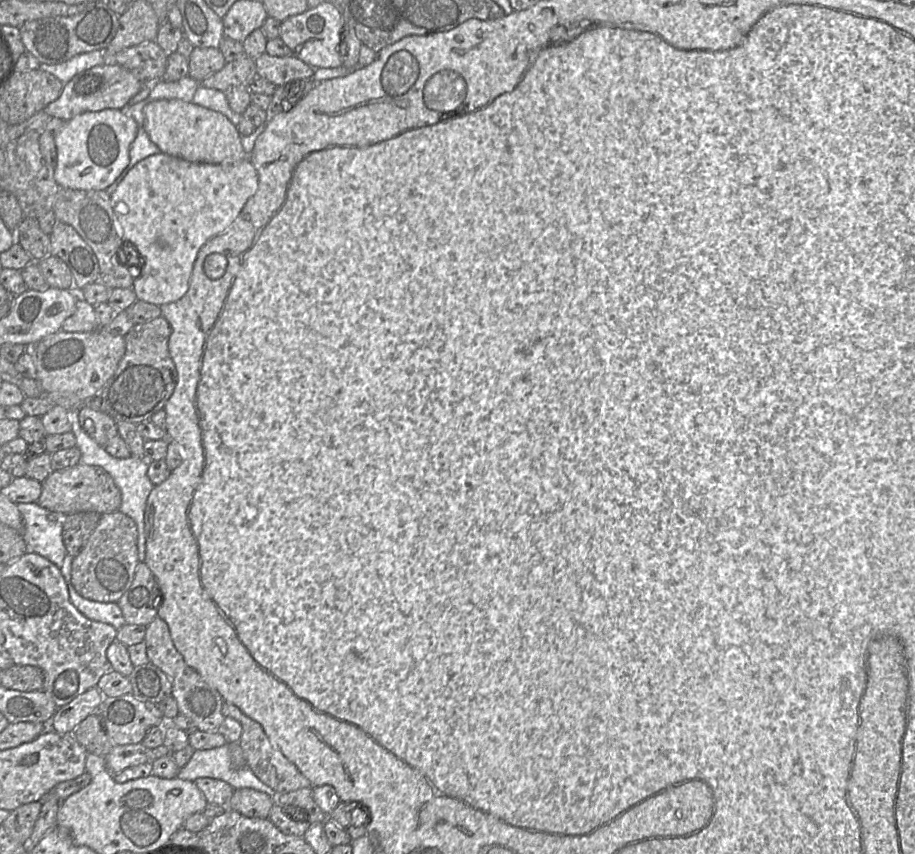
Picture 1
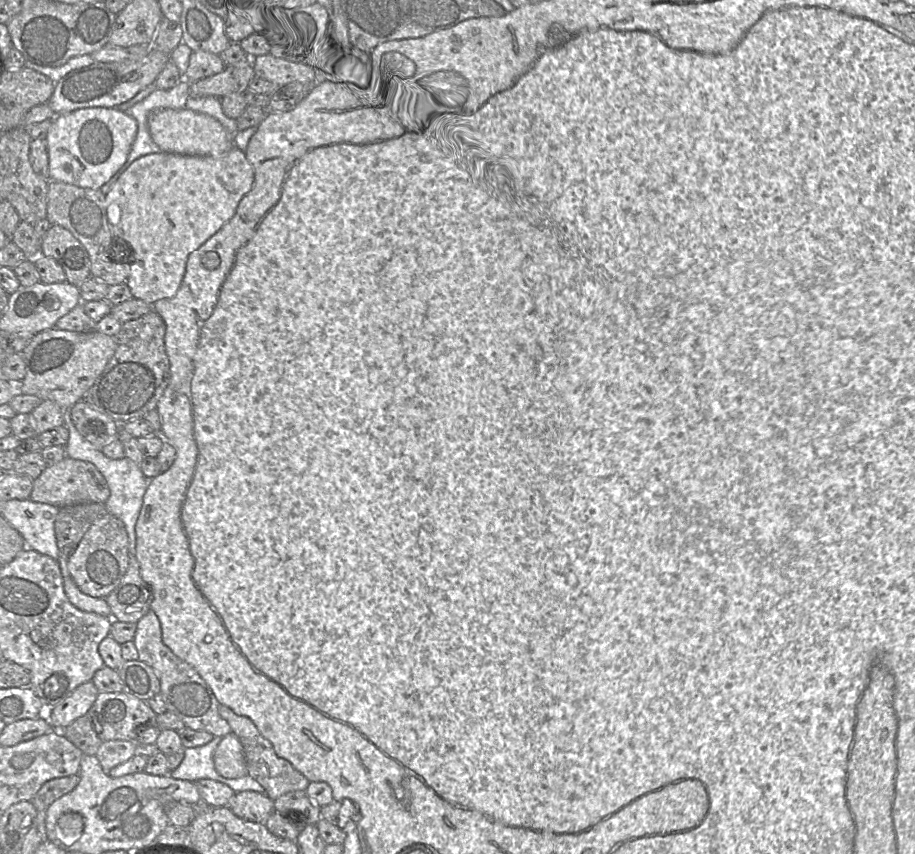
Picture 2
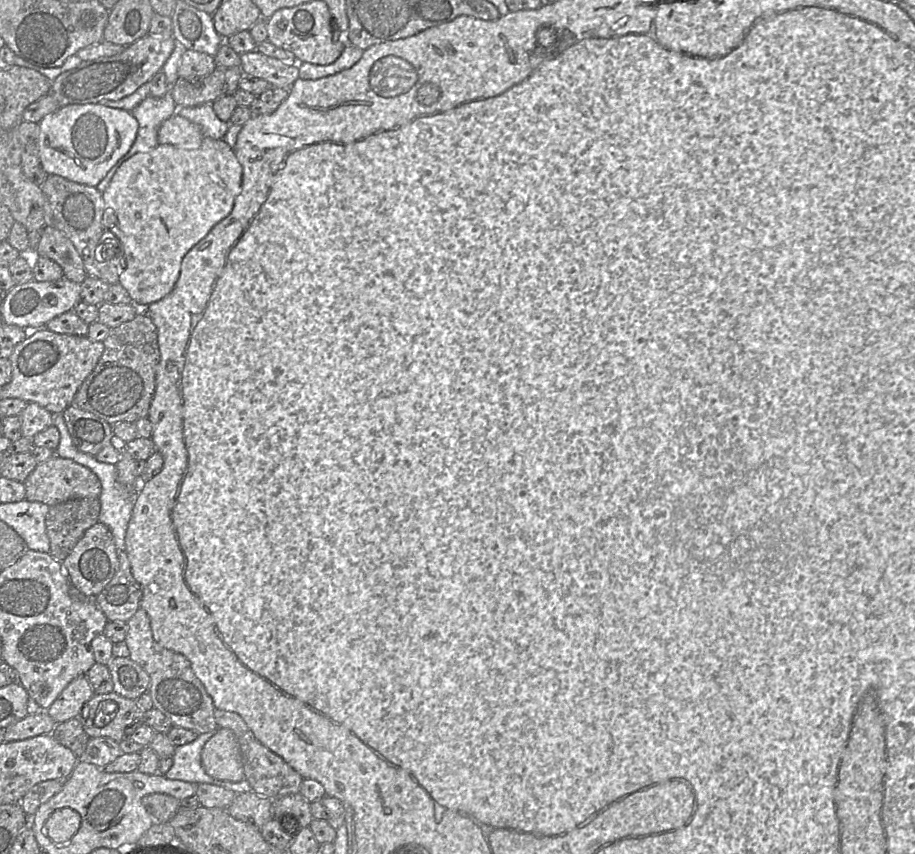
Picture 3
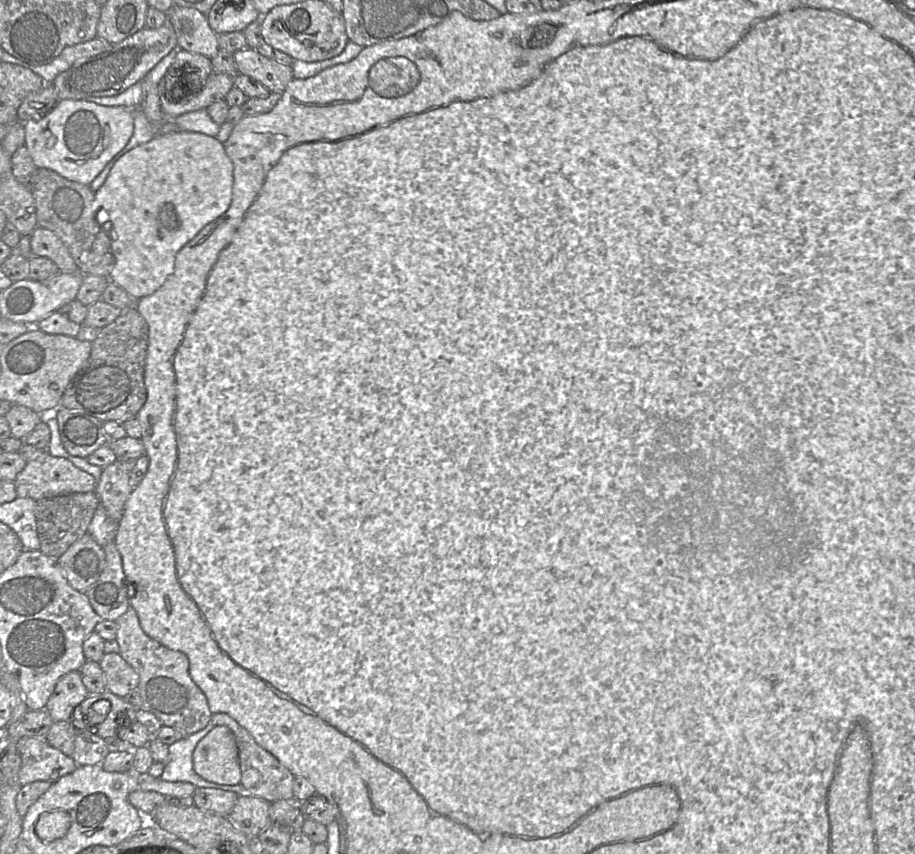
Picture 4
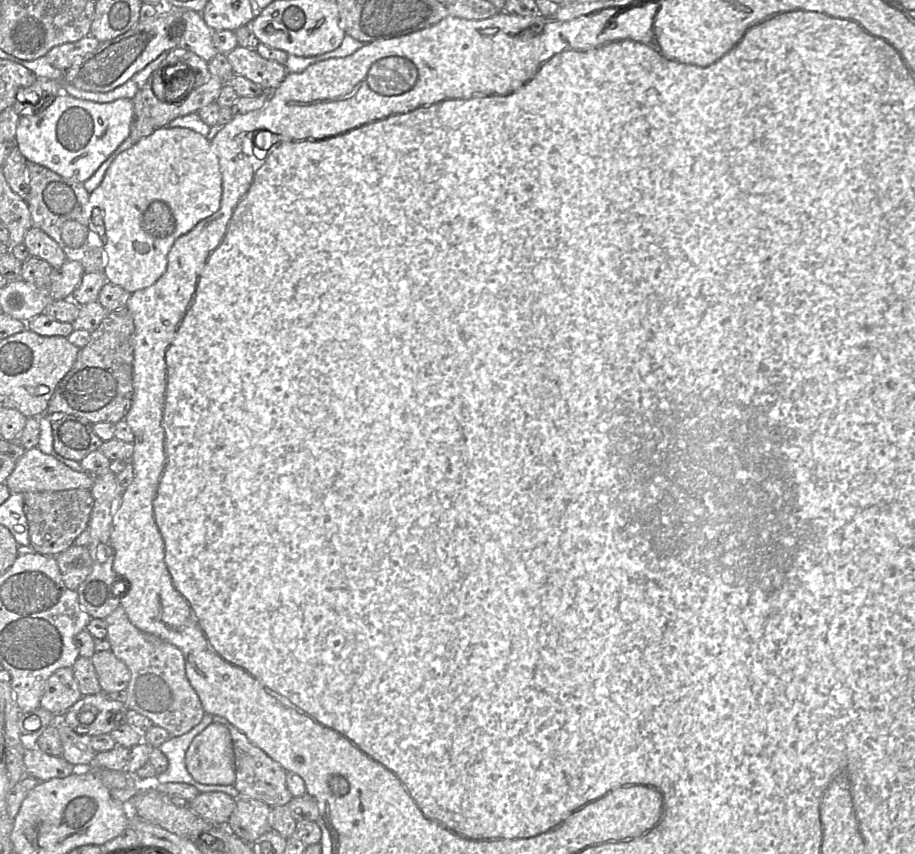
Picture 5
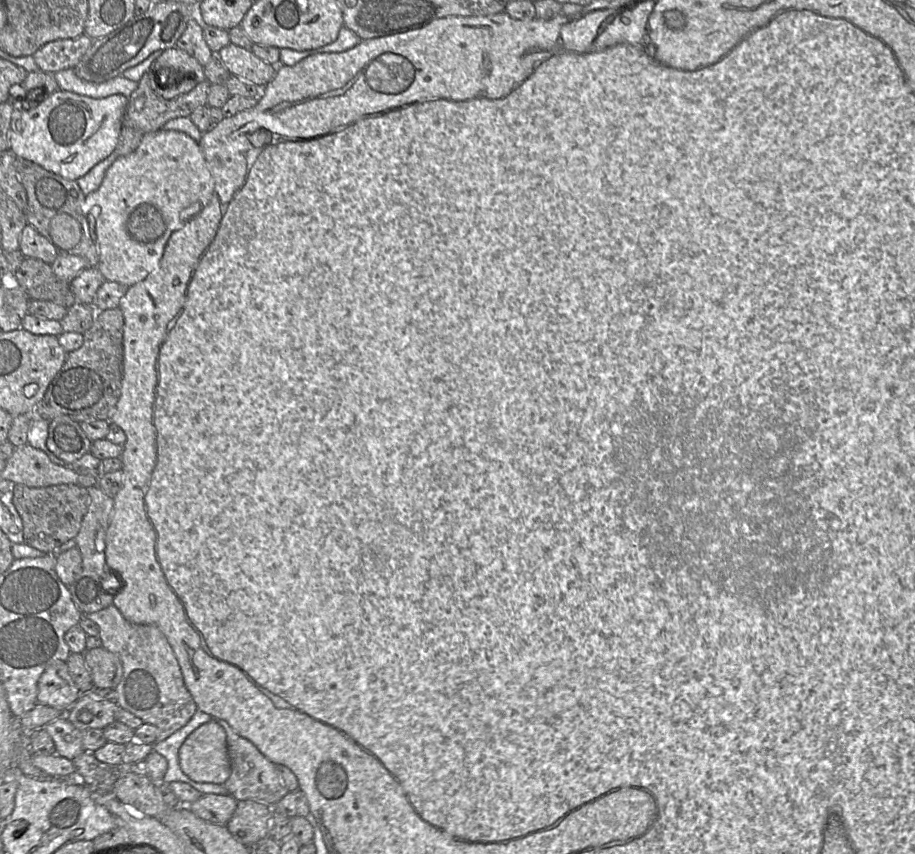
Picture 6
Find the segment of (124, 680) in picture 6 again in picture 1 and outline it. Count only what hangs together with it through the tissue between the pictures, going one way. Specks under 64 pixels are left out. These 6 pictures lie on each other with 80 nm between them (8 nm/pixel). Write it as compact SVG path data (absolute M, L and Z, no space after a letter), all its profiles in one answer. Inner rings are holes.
M159 616L146 626L143 642L146 645L149 662L162 670L171 680L171 695L176 700L179 714L191 719L199 731L222 734L227 743L239 742L242 733L241 724L222 714L224 703L222 696L215 688L209 686L196 670L187 665L173 644L167 623Z

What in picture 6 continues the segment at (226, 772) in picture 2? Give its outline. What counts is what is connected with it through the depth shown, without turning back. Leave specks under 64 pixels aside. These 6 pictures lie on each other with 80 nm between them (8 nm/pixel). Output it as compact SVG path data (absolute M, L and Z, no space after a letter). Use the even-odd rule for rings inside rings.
M215 721L190 733L179 749L178 758L182 772L194 782L220 785L230 777L226 732Z

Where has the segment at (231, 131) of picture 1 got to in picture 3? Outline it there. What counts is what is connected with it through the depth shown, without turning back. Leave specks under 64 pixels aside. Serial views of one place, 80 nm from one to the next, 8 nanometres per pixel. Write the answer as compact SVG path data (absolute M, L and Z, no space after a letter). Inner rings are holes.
M179 114L167 118L157 133L159 144L174 145L182 149L197 149L203 138L200 127Z

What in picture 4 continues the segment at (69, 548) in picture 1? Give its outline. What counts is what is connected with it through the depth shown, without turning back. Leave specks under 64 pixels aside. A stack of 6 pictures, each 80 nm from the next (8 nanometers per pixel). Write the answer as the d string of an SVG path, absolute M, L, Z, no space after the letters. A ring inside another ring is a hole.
M95 492L71 493L36 501L35 516L40 551L54 559L59 559L71 545L88 532L100 503Z

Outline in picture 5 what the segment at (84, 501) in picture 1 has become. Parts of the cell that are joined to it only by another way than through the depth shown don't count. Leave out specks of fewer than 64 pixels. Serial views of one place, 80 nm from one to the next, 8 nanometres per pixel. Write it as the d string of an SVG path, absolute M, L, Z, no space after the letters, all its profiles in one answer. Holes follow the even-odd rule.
M37 447L28 449L16 460L15 468L5 481L12 493L62 491L69 489L91 489L94 477L85 472L78 472L60 462L49 454L43 453Z

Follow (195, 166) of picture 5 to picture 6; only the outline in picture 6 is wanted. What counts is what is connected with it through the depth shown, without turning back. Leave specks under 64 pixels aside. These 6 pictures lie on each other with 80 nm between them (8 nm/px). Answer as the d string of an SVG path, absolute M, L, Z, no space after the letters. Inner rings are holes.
M159 129L144 134L140 145L130 154L119 156L107 169L101 185L86 195L82 203L82 212L87 216L93 206L99 206L101 212L96 217L96 235L99 253L97 268L108 281L115 281L129 287L143 279L158 268L170 235L187 222L180 216L182 210L192 203L201 203L204 208L214 191L214 180L207 166L199 142L178 130ZM141 204L152 204L161 211L166 223L166 230L153 242L140 242L127 232L127 220L130 213Z

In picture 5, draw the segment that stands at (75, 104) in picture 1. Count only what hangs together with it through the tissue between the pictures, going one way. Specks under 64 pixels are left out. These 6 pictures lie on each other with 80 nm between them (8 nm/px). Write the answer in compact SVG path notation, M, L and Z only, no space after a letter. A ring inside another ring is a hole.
M162 5L153 17L139 20L125 33L100 42L94 51L76 58L63 73L62 81L92 92L108 92L123 85L150 62L179 45L185 31L184 10L187 9Z

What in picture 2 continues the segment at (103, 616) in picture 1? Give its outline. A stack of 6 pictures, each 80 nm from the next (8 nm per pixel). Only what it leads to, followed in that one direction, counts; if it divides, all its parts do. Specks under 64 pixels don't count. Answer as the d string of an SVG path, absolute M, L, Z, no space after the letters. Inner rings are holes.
M60 555L58 562L63 577L64 590L69 601L82 611L112 617L112 611L104 598L91 597L79 590L67 569L68 558Z

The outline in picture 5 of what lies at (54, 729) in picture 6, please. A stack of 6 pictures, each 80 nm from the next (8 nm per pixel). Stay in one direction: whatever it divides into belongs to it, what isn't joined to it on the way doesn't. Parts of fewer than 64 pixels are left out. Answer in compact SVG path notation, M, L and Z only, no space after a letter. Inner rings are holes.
M62 717L56 719L55 725L63 748L62 757L75 765L76 770L88 767L97 753L91 746L91 736L74 732L62 722Z

